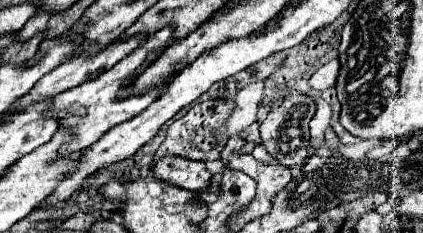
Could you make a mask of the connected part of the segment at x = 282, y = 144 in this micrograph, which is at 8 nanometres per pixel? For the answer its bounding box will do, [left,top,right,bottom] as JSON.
[261,93,315,169]

